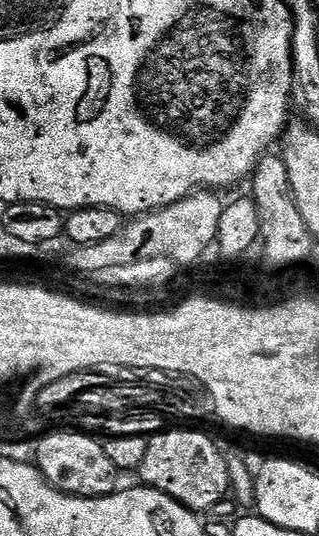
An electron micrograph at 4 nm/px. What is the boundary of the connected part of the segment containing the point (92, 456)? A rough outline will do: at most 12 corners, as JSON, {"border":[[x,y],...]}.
{"border":[[60,428],[34,465],[76,498],[116,493],[118,471],[99,437]]}

